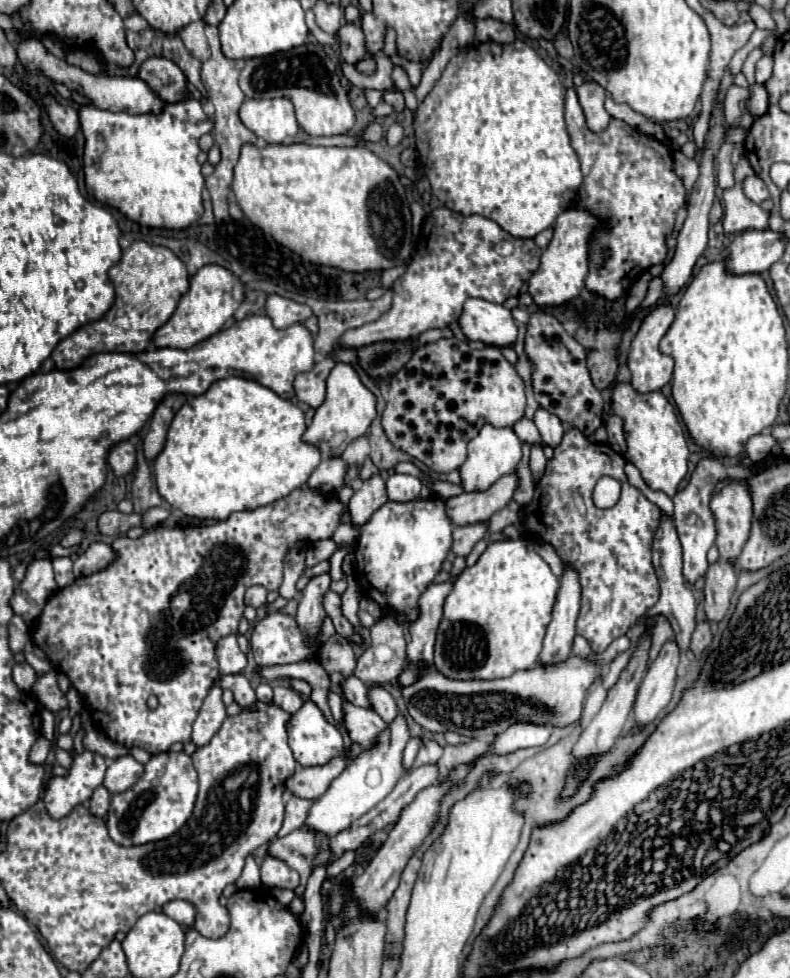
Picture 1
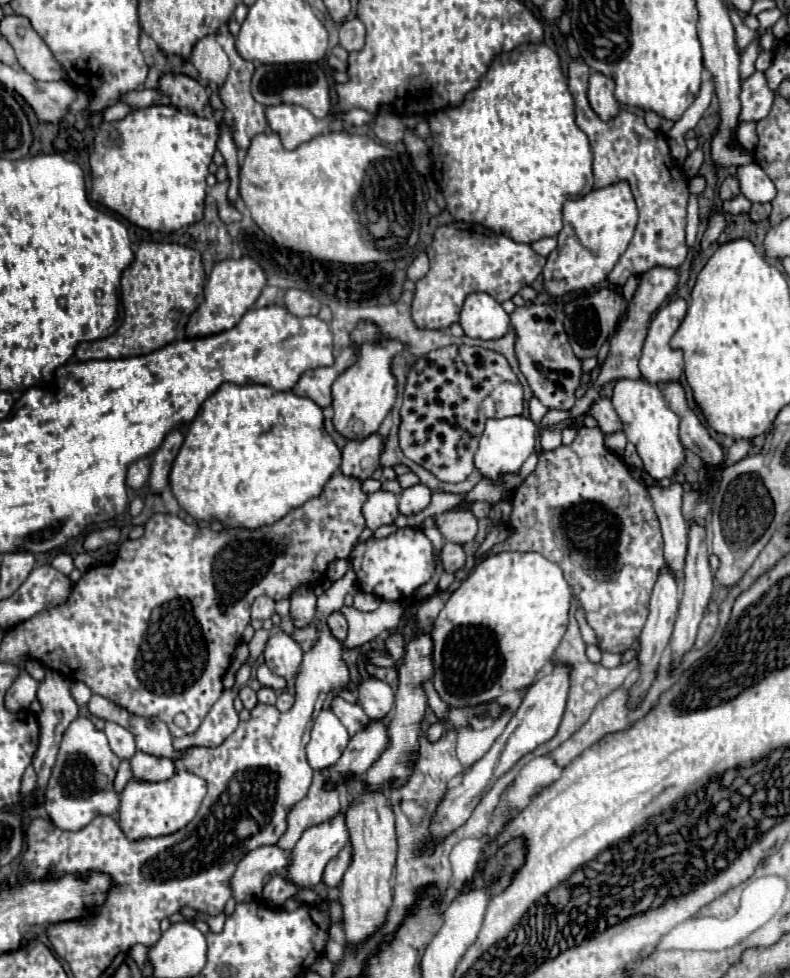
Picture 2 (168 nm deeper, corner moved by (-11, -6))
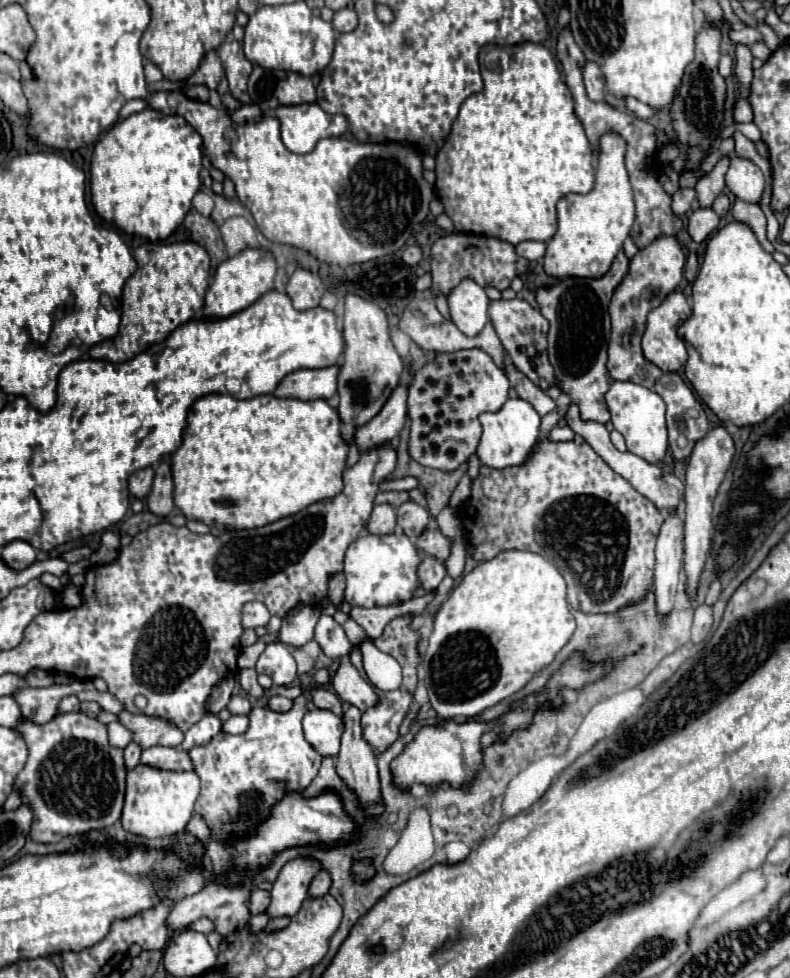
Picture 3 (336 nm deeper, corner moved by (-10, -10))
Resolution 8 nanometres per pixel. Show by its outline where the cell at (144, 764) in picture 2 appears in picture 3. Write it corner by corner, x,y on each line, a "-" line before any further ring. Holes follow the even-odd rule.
153,746
145,748
141,754
141,762
147,766
155,766
161,770
193,770
191,758
183,748
169,748
169,746

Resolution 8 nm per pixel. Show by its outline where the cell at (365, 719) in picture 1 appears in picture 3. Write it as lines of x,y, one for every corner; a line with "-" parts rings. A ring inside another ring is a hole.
313,686
313,688
309,688
309,696
311,696
311,700
313,700
313,704
317,708
327,708
327,710
335,712
337,716
343,714
341,700
333,692
329,692
329,690
321,688
321,686

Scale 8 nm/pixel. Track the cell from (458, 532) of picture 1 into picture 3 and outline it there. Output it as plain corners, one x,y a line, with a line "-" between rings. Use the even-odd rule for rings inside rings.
423,556
421,564
419,564
419,588
425,588
425,590
437,588
445,574
447,572
445,572
443,562
439,562
439,560
431,558
431,556

